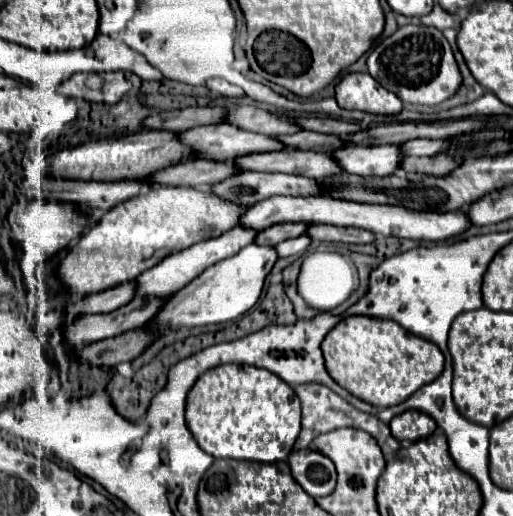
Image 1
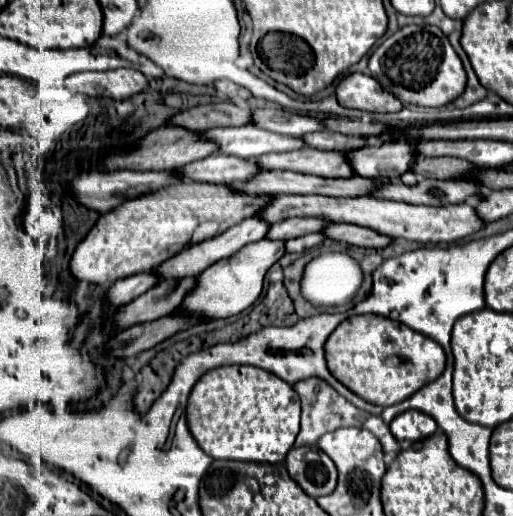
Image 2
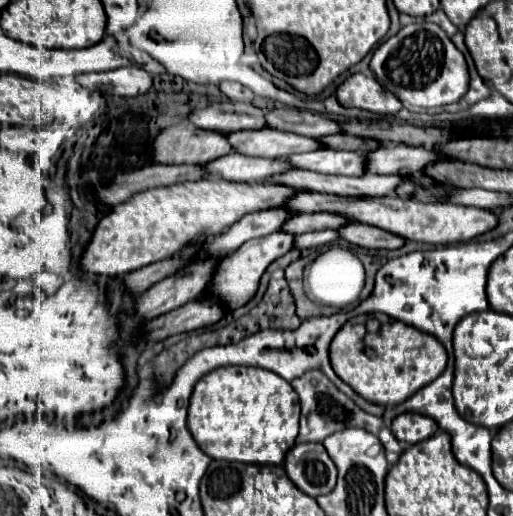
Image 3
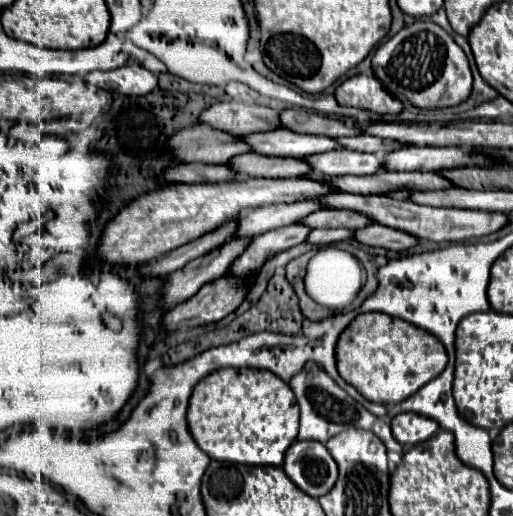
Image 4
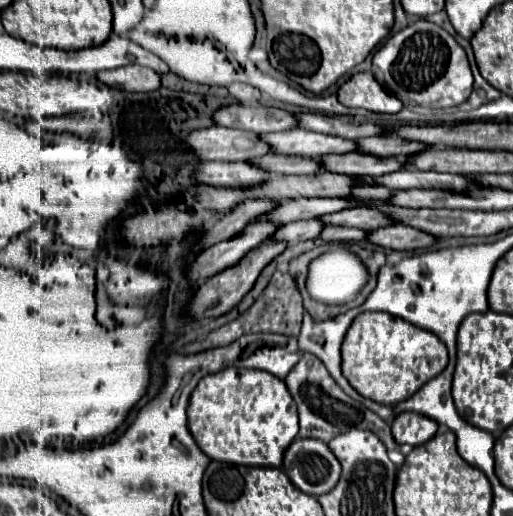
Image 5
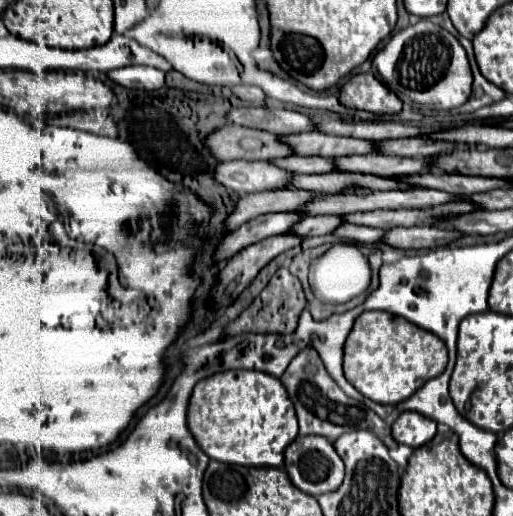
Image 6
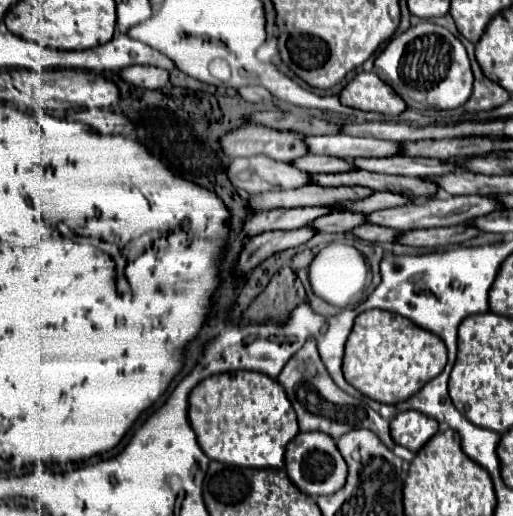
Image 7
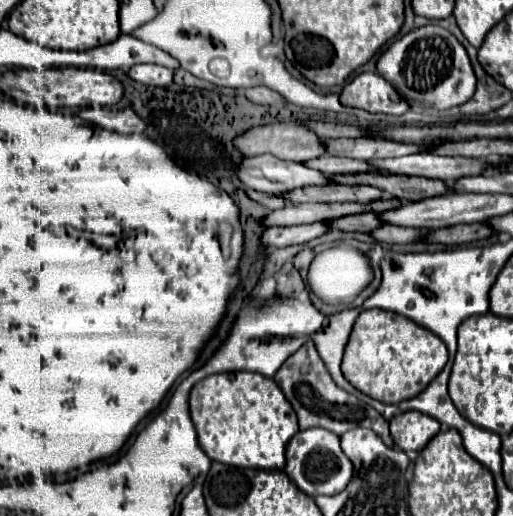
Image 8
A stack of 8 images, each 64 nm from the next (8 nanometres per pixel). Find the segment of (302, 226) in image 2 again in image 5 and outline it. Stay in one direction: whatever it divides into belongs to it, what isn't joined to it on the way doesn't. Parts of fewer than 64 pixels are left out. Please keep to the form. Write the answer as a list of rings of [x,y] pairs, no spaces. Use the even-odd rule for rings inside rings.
[[[352,208],[352,210],[342,210],[336,214],[328,214],[322,216],[324,224],[334,226],[354,226],[354,228],[362,228],[366,232],[372,232],[376,228],[386,228],[396,224],[396,220],[388,220],[388,216],[384,216],[384,212],[378,210],[370,210],[370,208]]]

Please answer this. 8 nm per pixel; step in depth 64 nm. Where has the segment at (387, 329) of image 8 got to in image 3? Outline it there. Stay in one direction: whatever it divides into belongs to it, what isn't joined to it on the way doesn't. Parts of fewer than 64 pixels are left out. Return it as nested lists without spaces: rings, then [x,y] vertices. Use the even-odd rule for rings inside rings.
[[[360,314],[350,318],[330,344],[330,362],[338,376],[362,398],[380,406],[396,406],[436,380],[446,368],[444,346],[426,332],[386,314]]]

